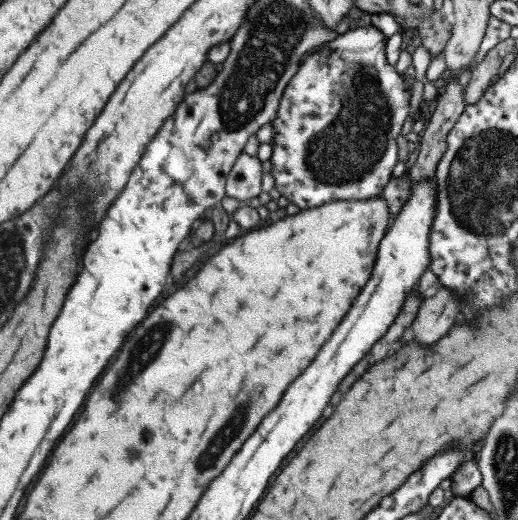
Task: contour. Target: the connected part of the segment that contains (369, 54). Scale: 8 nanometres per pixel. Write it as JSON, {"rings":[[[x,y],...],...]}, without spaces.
{"rings":[[[360,25],[354,30],[347,30],[342,34],[336,35],[334,39],[324,43],[324,47],[306,56],[298,66],[295,74],[285,85],[279,97],[278,109],[275,118],[270,122],[273,129],[273,139],[268,143],[271,146],[271,176],[273,176],[274,188],[289,203],[295,204],[299,209],[316,207],[326,202],[342,200],[367,200],[381,193],[383,186],[389,182],[391,169],[398,162],[397,144],[394,139],[401,130],[403,120],[407,118],[409,110],[410,94],[406,91],[406,85],[402,77],[395,71],[393,66],[387,64],[384,55],[386,38],[370,25]]]}

